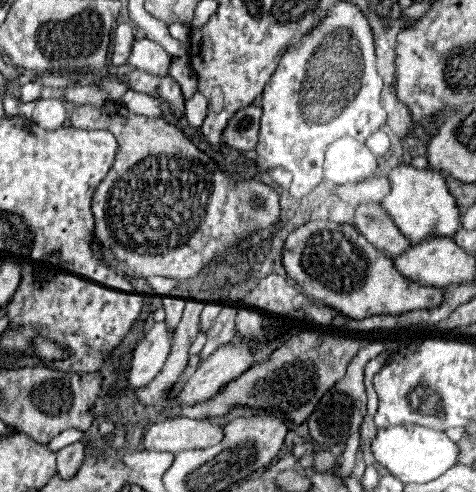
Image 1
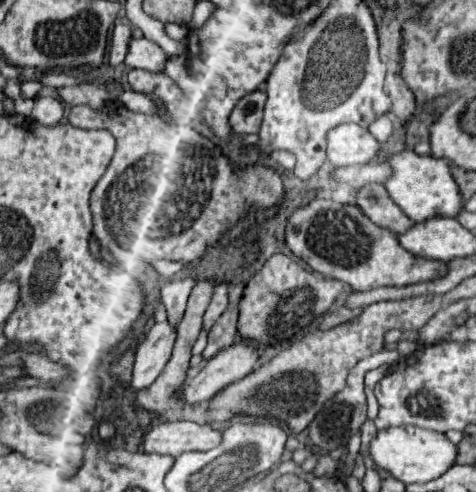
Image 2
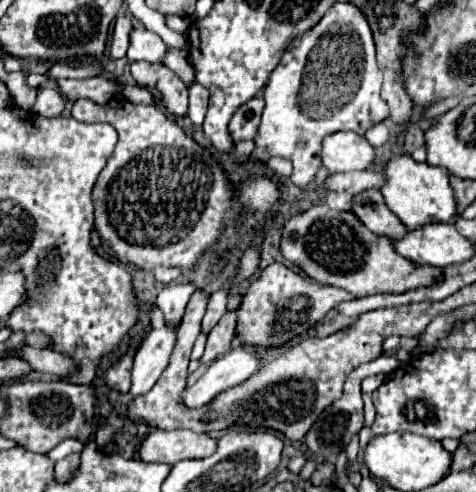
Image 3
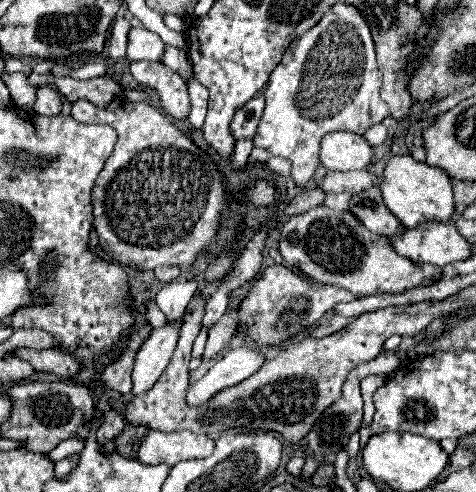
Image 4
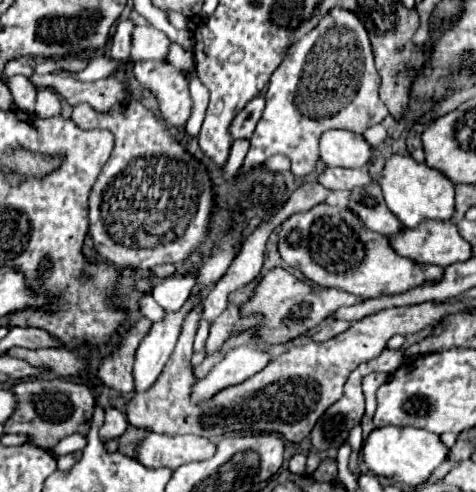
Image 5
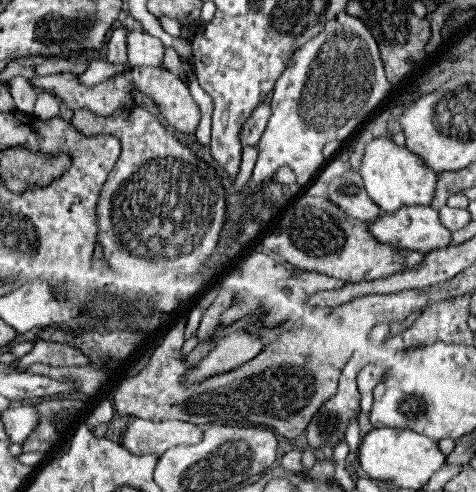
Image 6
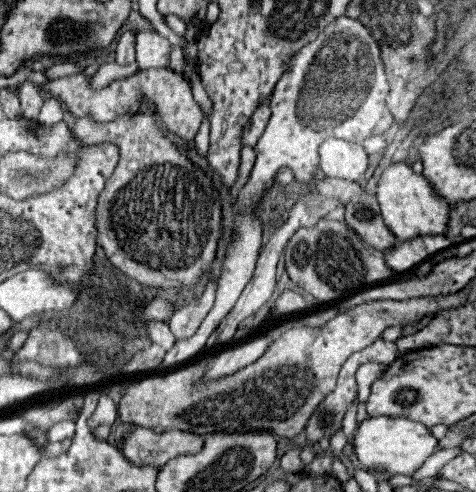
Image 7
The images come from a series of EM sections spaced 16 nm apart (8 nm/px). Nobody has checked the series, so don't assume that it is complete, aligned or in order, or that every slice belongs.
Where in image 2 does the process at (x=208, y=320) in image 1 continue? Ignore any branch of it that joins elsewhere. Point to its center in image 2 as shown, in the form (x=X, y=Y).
(x=220, y=302)

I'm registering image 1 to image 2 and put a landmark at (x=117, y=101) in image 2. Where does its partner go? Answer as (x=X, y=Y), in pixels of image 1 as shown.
(x=119, y=102)

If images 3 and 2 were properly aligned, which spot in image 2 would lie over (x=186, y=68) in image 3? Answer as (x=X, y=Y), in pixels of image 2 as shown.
(x=185, y=76)

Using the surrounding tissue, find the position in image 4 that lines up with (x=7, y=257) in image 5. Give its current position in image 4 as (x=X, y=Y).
(x=10, y=255)

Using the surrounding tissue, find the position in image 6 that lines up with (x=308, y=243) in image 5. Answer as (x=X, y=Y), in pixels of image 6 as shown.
(x=289, y=230)

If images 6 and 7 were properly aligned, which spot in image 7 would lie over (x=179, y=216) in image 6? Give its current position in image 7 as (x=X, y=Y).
(x=177, y=225)

